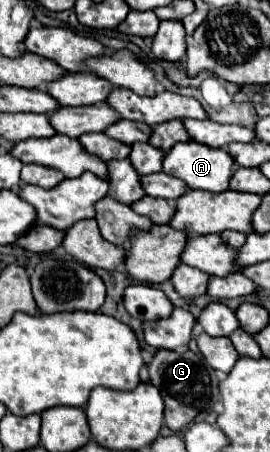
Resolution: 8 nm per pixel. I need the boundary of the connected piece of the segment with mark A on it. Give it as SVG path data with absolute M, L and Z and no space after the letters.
M185 141L175 143L169 153L163 157L163 171L167 175L179 177L185 181L191 189L203 189L203 191L225 191L229 187L229 177L233 175L233 159L225 149L213 149L205 147L197 141Z

